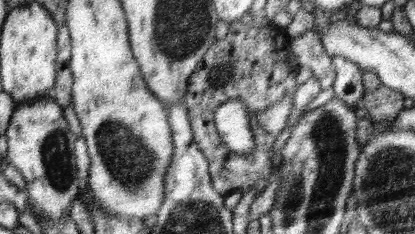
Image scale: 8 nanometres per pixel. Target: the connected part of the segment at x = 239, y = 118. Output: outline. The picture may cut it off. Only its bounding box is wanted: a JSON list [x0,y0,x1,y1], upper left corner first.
[213,100,254,156]

